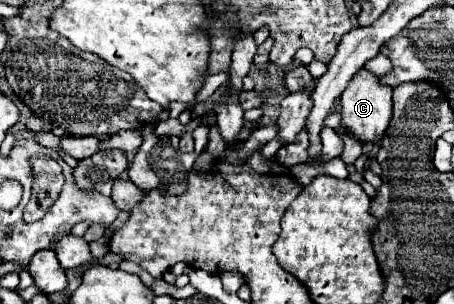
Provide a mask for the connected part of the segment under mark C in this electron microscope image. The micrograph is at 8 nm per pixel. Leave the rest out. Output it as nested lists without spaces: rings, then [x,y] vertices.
[[[358,70],[340,96],[342,102],[342,130],[352,134],[358,142],[378,144],[392,120],[392,88],[378,84],[378,78],[368,70]]]

